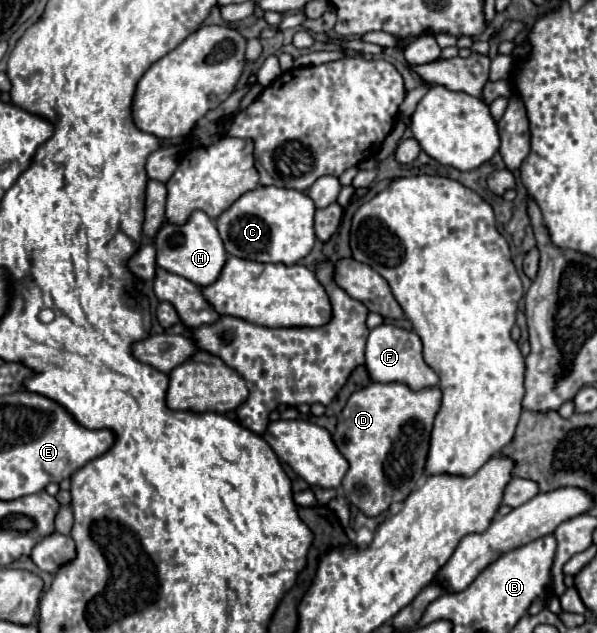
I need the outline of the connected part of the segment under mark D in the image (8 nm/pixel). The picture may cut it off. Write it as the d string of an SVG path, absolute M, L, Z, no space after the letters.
M371 383L349 397L345 409L337 419L333 441L339 453L349 463L349 469L341 483L345 497L349 503L359 507L359 511L363 511L367 517L377 517L379 513L387 511L391 503L405 501L409 493L421 483L425 475L425 461L431 443L433 419L441 407L441 398L441 391L435 387L423 391L411 391L403 383Z

